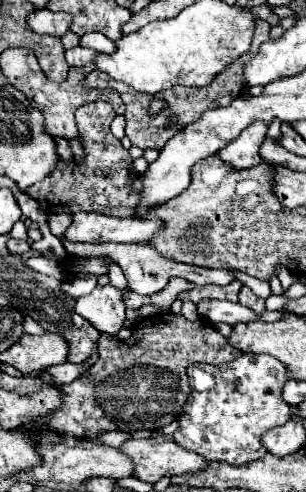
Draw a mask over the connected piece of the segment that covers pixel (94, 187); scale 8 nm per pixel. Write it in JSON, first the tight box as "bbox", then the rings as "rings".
{"bbox":[29,101,137,217],"rings":[[[93,101],[77,109],[75,113],[77,125],[79,125],[79,139],[85,149],[85,161],[81,167],[67,169],[67,163],[61,161],[49,177],[39,181],[29,189],[29,195],[39,201],[41,209],[51,213],[79,213],[79,211],[93,211],[93,213],[105,213],[111,217],[129,217],[129,209],[137,203],[137,193],[131,191],[131,183],[137,177],[133,169],[133,159],[129,151],[121,145],[117,137],[113,137],[109,125],[115,117],[113,105],[107,101]]]}

